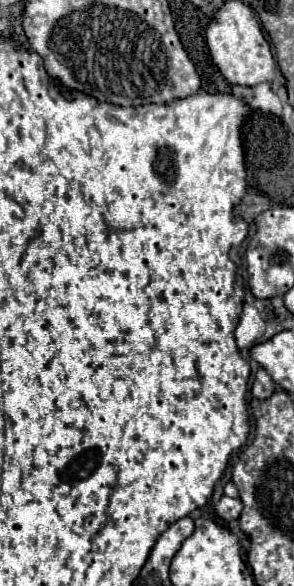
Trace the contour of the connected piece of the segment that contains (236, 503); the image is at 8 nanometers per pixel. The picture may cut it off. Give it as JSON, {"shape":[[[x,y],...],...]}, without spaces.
{"shape":[[[222,497],[216,505],[216,513],[226,519],[226,521],[232,521],[232,519],[238,519],[240,513],[242,513],[242,501],[240,499],[232,499],[232,497]]]}

